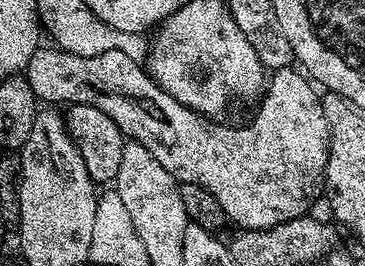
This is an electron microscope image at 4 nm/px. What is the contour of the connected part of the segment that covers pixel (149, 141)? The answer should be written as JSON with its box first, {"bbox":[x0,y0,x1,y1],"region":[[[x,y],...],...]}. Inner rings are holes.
{"bbox":[25,47,329,229],"region":[[[41,47],[33,51],[25,70],[36,102],[51,107],[59,107],[62,101],[67,107],[75,104],[97,107],[98,111],[113,119],[124,138],[141,143],[141,147],[145,147],[145,151],[149,151],[149,155],[153,155],[153,159],[157,159],[157,163],[161,163],[161,167],[165,167],[165,171],[169,171],[176,181],[205,187],[205,191],[221,203],[221,211],[225,211],[232,226],[239,229],[271,229],[287,220],[308,216],[312,212],[311,204],[324,196],[329,123],[325,119],[320,90],[298,68],[277,69],[270,74],[261,97],[263,102],[248,125],[222,125],[219,119],[200,115],[177,103],[177,99],[166,93],[142,64],[129,59],[125,51],[114,49],[101,55],[82,57],[58,47],[50,48]]]}

